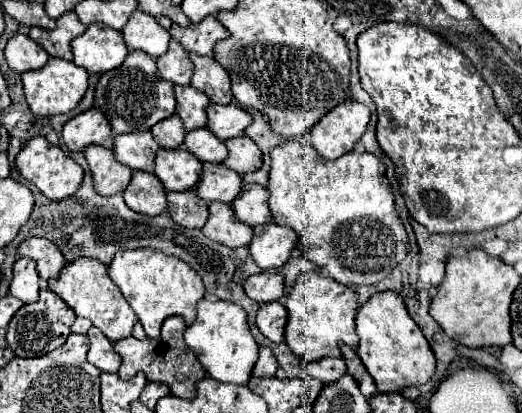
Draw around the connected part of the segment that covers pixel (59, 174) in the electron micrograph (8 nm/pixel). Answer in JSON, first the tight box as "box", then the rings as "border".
{"box":[16,137,82,201],"border":[[[32,137],[22,147],[22,151],[16,155],[16,169],[24,179],[32,181],[48,199],[54,201],[70,197],[72,193],[78,191],[82,183],[82,167],[74,159],[70,159],[60,147],[52,145],[46,137]]]}

